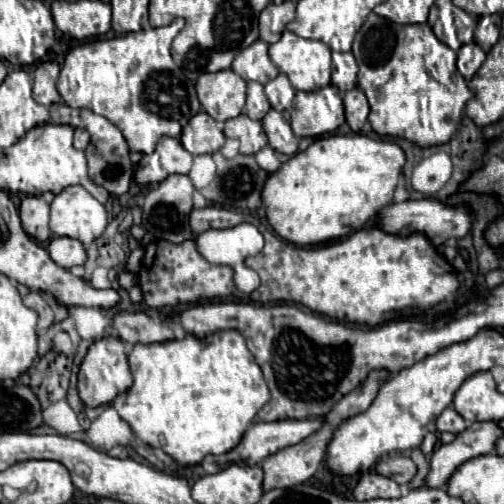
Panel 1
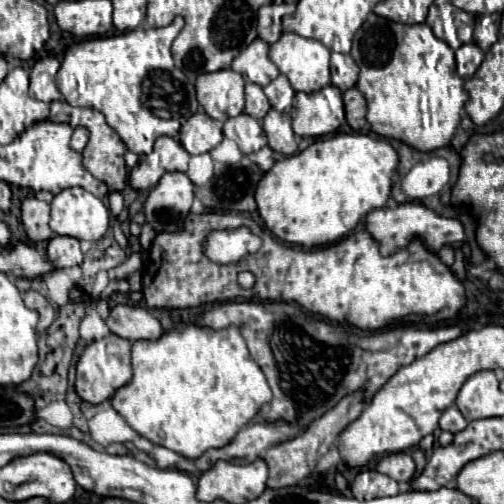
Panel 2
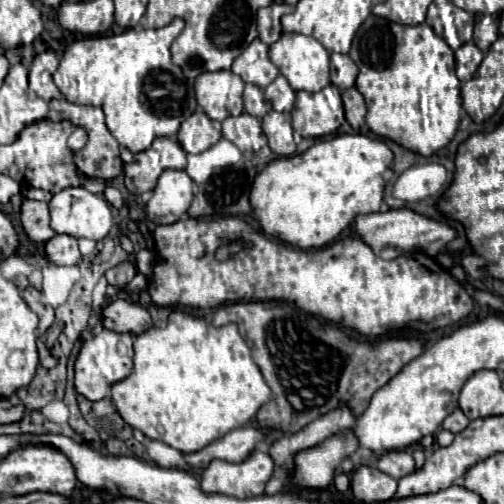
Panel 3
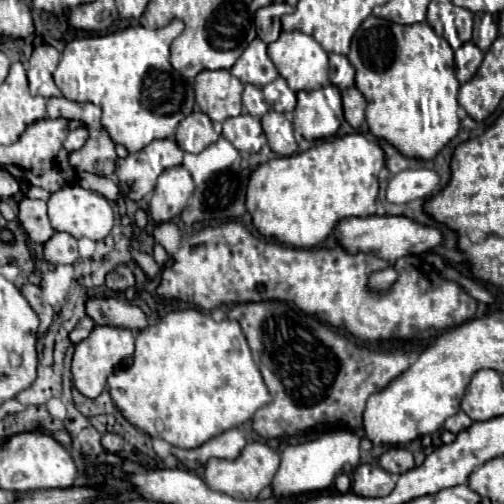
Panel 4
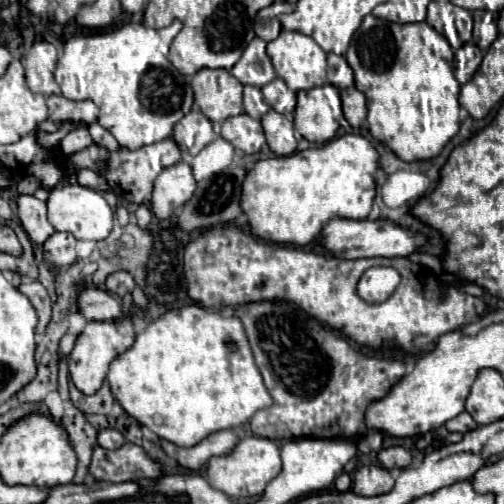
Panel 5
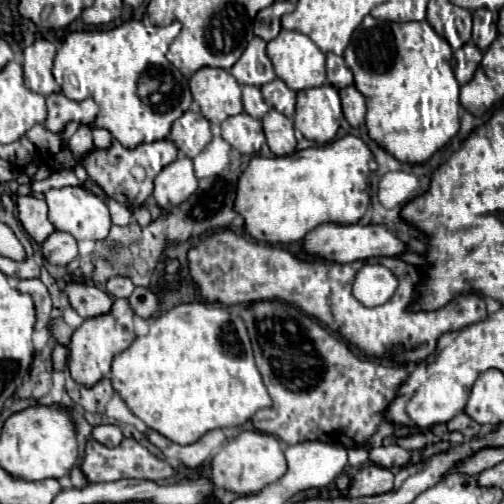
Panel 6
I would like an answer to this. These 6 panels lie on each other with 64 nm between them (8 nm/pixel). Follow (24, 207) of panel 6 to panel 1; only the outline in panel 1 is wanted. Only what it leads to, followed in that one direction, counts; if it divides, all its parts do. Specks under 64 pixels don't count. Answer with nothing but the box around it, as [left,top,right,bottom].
[20,196,52,242]

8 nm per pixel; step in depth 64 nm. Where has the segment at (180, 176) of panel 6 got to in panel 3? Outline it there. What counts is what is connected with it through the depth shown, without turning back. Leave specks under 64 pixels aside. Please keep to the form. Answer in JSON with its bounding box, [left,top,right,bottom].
[146,170,194,224]

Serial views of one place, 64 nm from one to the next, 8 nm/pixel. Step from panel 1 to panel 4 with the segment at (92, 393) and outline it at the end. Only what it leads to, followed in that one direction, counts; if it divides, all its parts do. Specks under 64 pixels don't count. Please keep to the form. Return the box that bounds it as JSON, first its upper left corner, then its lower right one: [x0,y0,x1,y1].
[72,326,134,398]

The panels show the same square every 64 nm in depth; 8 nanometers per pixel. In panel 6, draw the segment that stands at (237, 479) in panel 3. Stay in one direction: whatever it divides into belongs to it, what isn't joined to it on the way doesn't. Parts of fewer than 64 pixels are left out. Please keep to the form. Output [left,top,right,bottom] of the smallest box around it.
[212,430,288,494]

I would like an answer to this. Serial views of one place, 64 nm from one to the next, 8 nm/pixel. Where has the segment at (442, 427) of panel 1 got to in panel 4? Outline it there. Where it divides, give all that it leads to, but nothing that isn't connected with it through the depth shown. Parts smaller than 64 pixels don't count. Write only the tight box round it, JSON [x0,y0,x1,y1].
[444,412,472,434]

